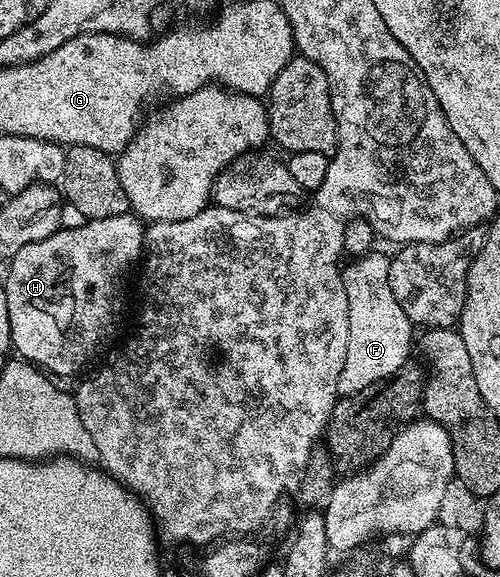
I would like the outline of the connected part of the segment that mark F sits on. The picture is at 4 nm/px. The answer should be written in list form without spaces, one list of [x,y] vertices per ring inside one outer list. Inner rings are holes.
[[[371,251],[353,258],[350,266],[340,273],[340,283],[348,299],[348,323],[350,338],[348,339],[348,355],[344,363],[344,371],[340,371],[338,392],[342,395],[359,393],[365,389],[373,390],[379,383],[385,382],[400,367],[411,360],[412,322],[404,315],[404,307],[396,303],[396,295],[392,295],[390,286],[389,256]]]

